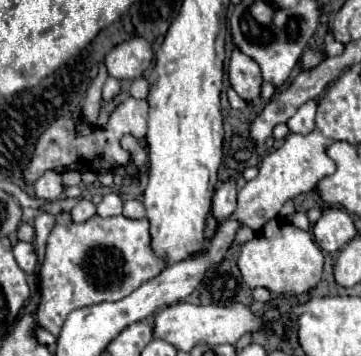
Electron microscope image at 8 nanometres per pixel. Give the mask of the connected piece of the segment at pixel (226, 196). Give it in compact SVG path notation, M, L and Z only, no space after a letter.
M229 177L213 195L213 215L217 219L225 219L235 211L235 199L237 199L237 189L235 189L235 177Z

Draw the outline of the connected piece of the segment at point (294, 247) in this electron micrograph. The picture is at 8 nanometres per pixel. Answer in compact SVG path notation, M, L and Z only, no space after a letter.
M271 219L251 241L243 243L237 265L243 281L251 289L265 287L277 297L291 297L307 293L319 283L323 271L323 253L309 231L301 231L289 221L279 225L277 219Z

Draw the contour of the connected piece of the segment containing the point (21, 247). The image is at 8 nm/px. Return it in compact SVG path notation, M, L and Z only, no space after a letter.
M19 241L15 245L15 261L27 275L33 275L37 269L37 255L35 255L33 245Z

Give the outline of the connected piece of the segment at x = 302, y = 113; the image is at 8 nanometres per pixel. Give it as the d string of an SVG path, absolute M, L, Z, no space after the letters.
M307 101L297 109L297 113L287 121L287 127L291 133L307 135L315 129L315 111L317 111L317 101Z

